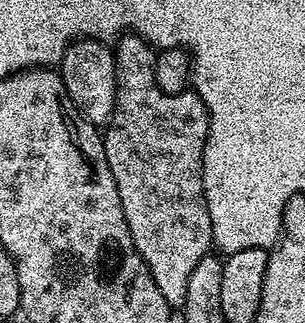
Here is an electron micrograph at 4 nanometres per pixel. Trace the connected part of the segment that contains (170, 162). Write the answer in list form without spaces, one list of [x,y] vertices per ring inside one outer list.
[[[126,35],[117,45],[113,50],[117,73],[115,109],[104,129],[108,167],[112,167],[112,179],[116,179],[116,187],[120,191],[120,207],[124,207],[124,219],[128,223],[128,231],[132,231],[136,251],[140,251],[152,279],[156,279],[160,295],[164,295],[170,306],[180,307],[184,303],[184,295],[188,295],[192,270],[200,259],[208,256],[214,245],[212,219],[208,215],[202,182],[202,160],[210,116],[197,93],[165,93],[154,84],[156,53],[145,37]]]

